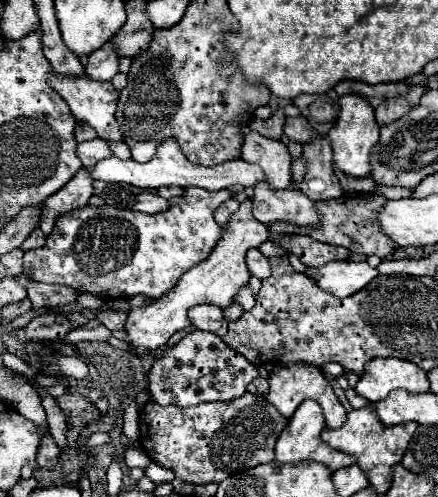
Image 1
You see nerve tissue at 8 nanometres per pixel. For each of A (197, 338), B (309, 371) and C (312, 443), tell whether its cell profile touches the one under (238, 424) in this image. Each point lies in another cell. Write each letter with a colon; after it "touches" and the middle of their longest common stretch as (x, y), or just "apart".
A: touches (196, 404)
B: touches (275, 408)
C: touches (277, 439)

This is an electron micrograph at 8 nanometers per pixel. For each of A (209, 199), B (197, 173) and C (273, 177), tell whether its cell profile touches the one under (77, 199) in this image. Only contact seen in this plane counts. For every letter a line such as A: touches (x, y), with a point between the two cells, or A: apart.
A: touches (63, 213)
B: touches (90, 173)
C: apart

